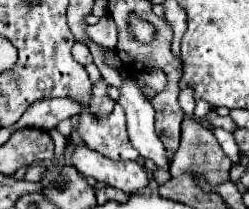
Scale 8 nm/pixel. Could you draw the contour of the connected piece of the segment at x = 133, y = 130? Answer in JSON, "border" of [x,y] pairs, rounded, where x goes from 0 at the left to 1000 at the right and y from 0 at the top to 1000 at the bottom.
{"border":[[[478,335],[494,402],[478,411],[478,469],[470,498],[494,507],[510,545],[510,622],[518,622],[518,670],[534,708],[566,737],[606,756],[639,804],[679,813],[679,766],[663,746],[663,699],[622,641],[614,612],[614,555],[622,526],[606,488],[566,450],[566,421],[542,402],[526,354],[510,335]]]}

